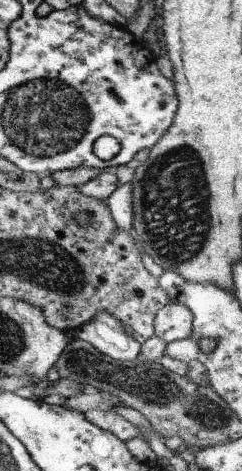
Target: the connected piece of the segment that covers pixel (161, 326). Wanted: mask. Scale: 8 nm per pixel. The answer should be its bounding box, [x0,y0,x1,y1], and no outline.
[154,302,193,342]

